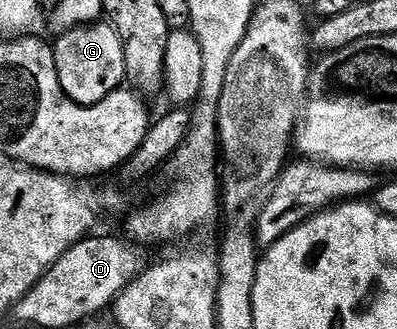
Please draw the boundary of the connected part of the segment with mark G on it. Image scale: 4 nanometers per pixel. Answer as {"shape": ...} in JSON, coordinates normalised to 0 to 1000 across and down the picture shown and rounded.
{"shape":[[[252,61],[224,79],[196,79],[181,91],[161,91],[134,128],[139,191],[144,195],[144,243],[154,243],[154,267],[164,292],[174,292],[207,322],[247,322],[264,292],[302,271],[320,237],[315,158],[277,64]]]}

